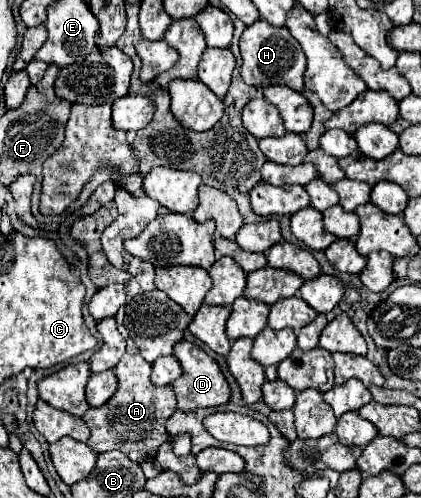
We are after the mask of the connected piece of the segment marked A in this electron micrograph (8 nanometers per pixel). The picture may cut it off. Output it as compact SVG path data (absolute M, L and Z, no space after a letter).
M127 342L127 352L113 368L113 372L119 382L117 392L111 396L111 400L107 400L107 404L99 408L89 408L83 414L83 420L91 430L87 446L97 454L103 454L107 450L121 450L135 462L153 460L157 448L169 440L165 422L177 410L173 388L155 386L149 382L151 364L139 356L139 348L135 346L135 342Z

